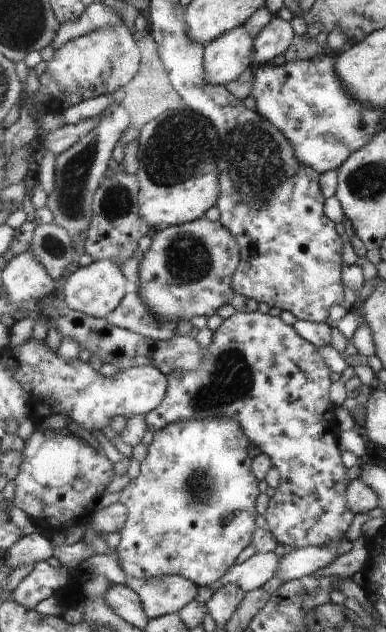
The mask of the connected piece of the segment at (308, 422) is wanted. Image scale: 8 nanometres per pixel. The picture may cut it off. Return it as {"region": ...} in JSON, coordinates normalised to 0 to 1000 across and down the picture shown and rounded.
{"region":[[[663,491],[661,494],[611,494],[604,500],[596,500],[573,516],[565,524],[557,524],[554,543],[539,549],[536,563],[528,566],[518,584],[505,589],[466,585],[451,593],[438,595],[443,614],[435,617],[435,625],[427,628],[425,638],[396,652],[389,652],[383,658],[389,680],[399,685],[409,685],[415,680],[433,677],[440,671],[453,671],[459,666],[497,666],[505,663],[528,663],[536,660],[604,660],[627,668],[632,682],[642,687],[642,691],[655,698],[666,715],[676,714],[710,725],[710,733],[725,741],[731,750],[731,761],[720,774],[715,774],[712,783],[699,791],[689,820],[694,824],[694,834],[707,839],[723,856],[736,861],[746,869],[772,869],[795,866],[860,866],[886,859],[896,851],[902,837],[912,834],[917,821],[927,818],[925,809],[904,797],[899,780],[909,772],[915,763],[902,752],[902,739],[891,736],[891,723],[886,723],[889,714],[881,707],[878,687],[881,669],[876,660],[870,660],[870,641],[855,628],[855,616],[860,616],[860,584],[855,578],[845,574],[839,562],[824,557],[824,547],[813,546],[803,540],[795,540],[762,521],[756,514],[736,509],[715,492],[702,495],[679,495],[679,492]]]}

